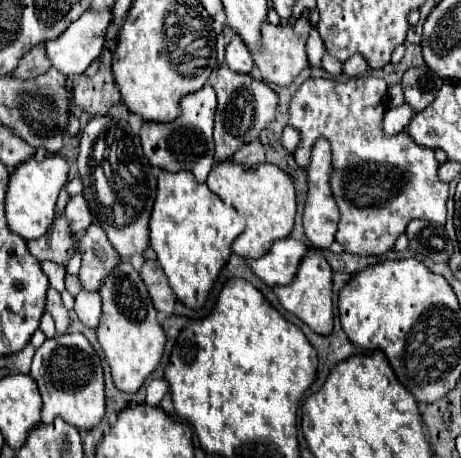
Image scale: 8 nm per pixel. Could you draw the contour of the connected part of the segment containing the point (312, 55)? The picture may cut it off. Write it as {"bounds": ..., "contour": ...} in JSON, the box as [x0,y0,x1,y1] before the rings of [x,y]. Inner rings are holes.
{"bounds":[306,25,324,67],"contour":[[[312,25],[312,29],[310,29],[310,37],[308,37],[308,49],[306,49],[306,53],[308,53],[308,61],[310,61],[310,65],[312,67],[320,67],[320,59],[322,59],[322,55],[324,55],[324,43],[322,43],[322,39],[317,31],[317,28]]]}

